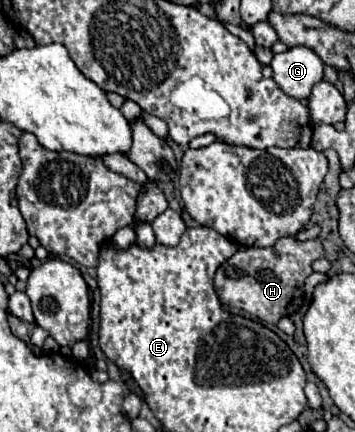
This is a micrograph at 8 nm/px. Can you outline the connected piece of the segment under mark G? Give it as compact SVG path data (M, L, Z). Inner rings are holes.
M305 46L289 48L283 54L275 54L271 68L277 86L295 100L307 100L313 86L323 80L321 58Z

